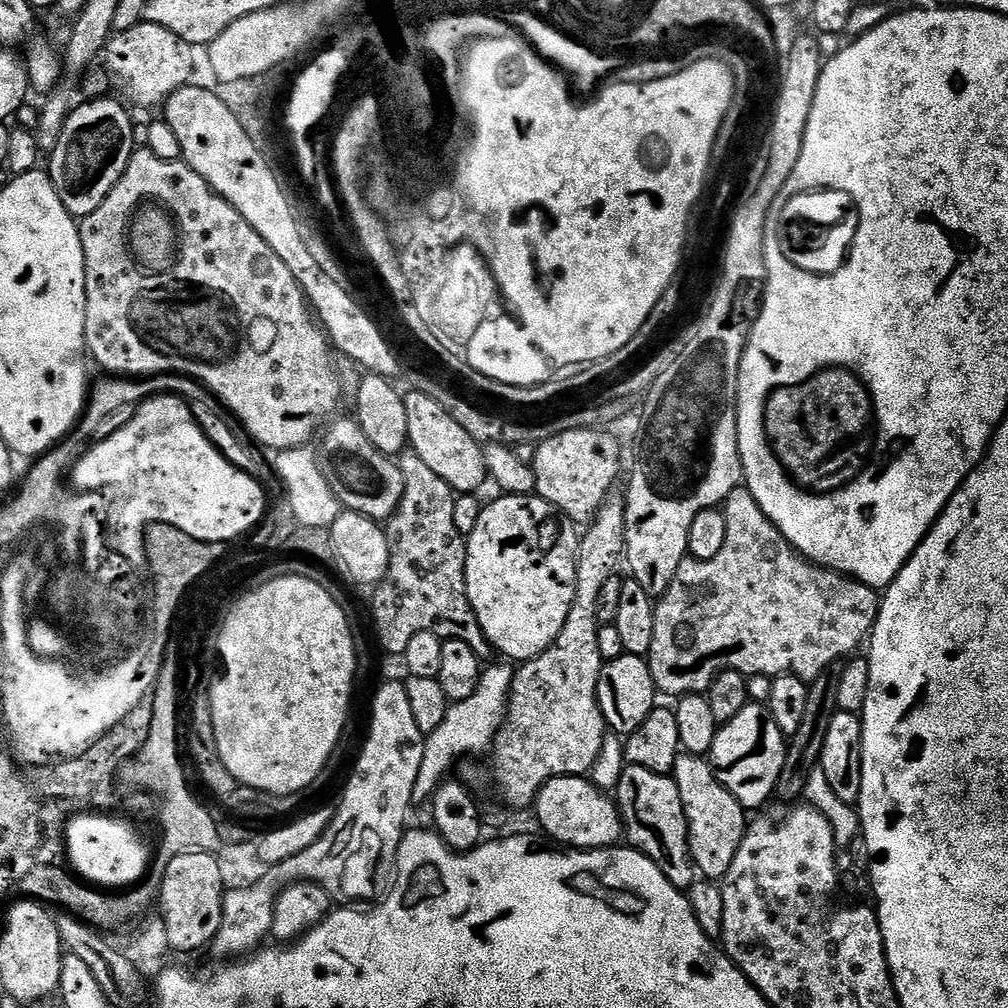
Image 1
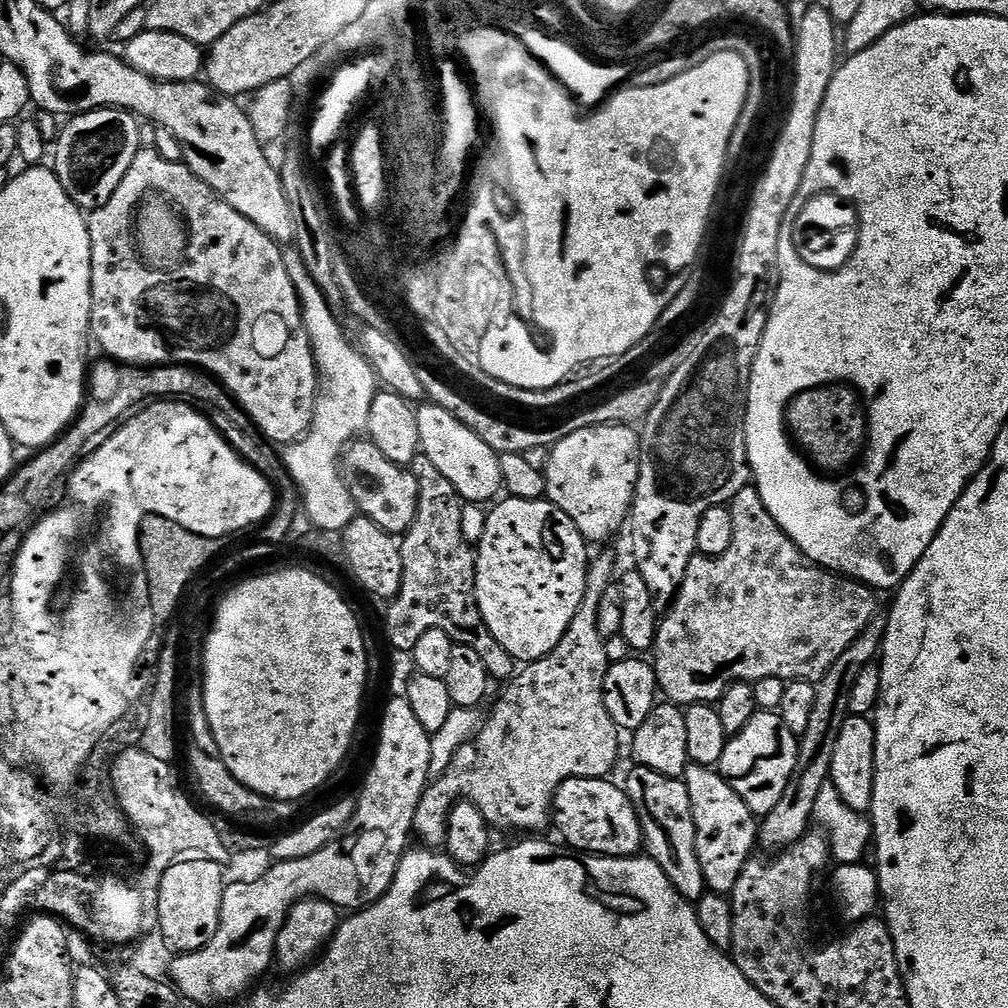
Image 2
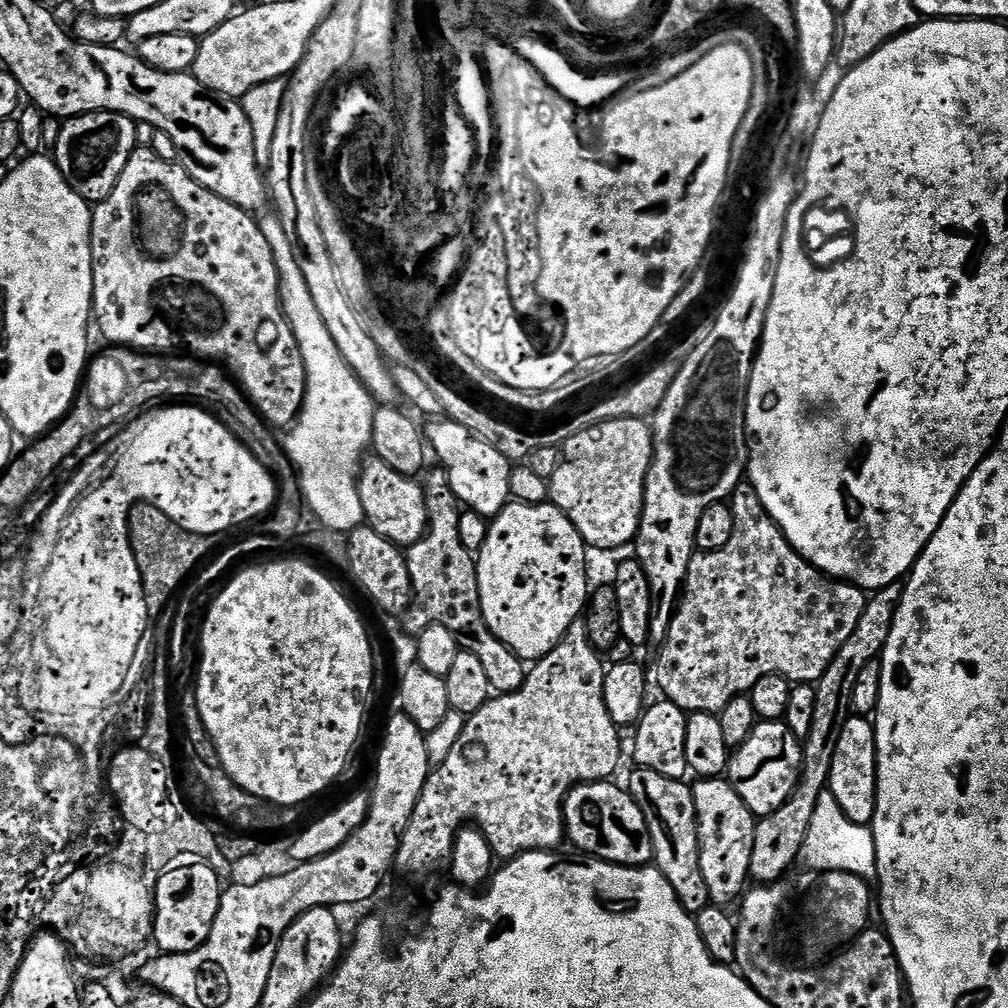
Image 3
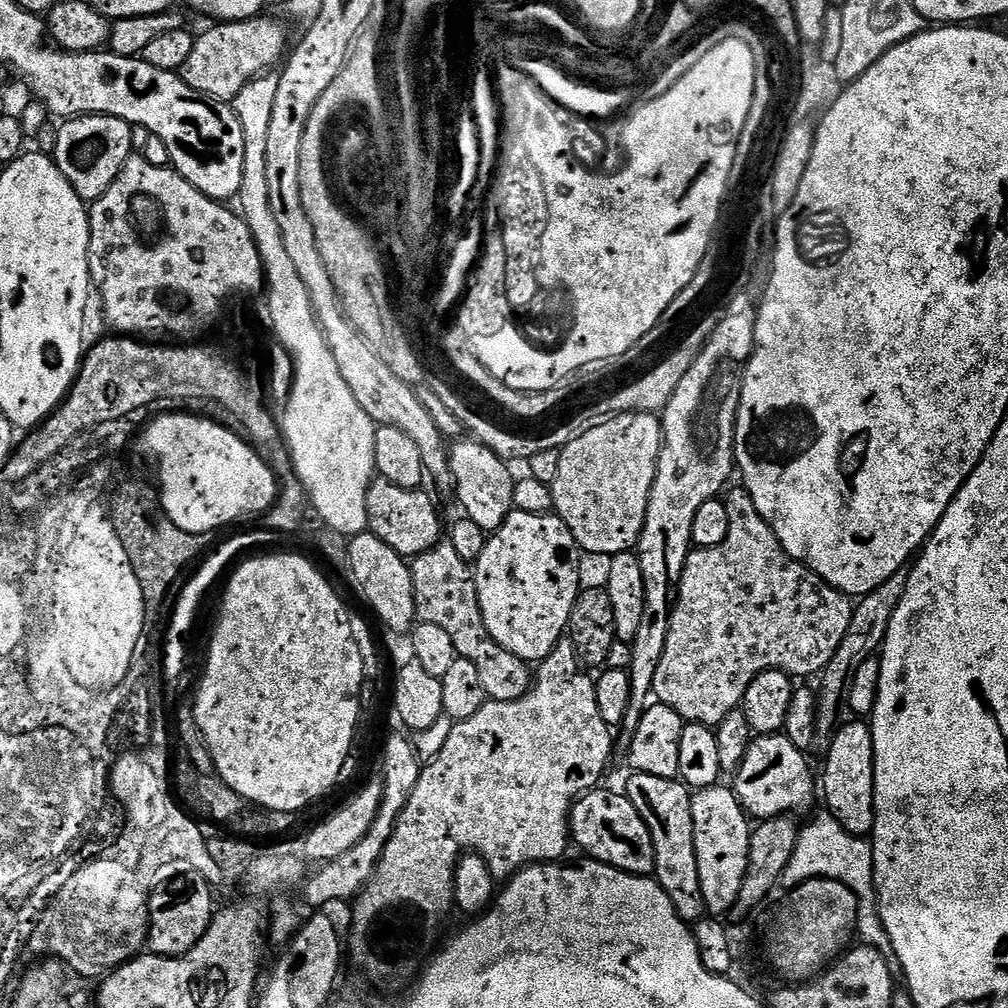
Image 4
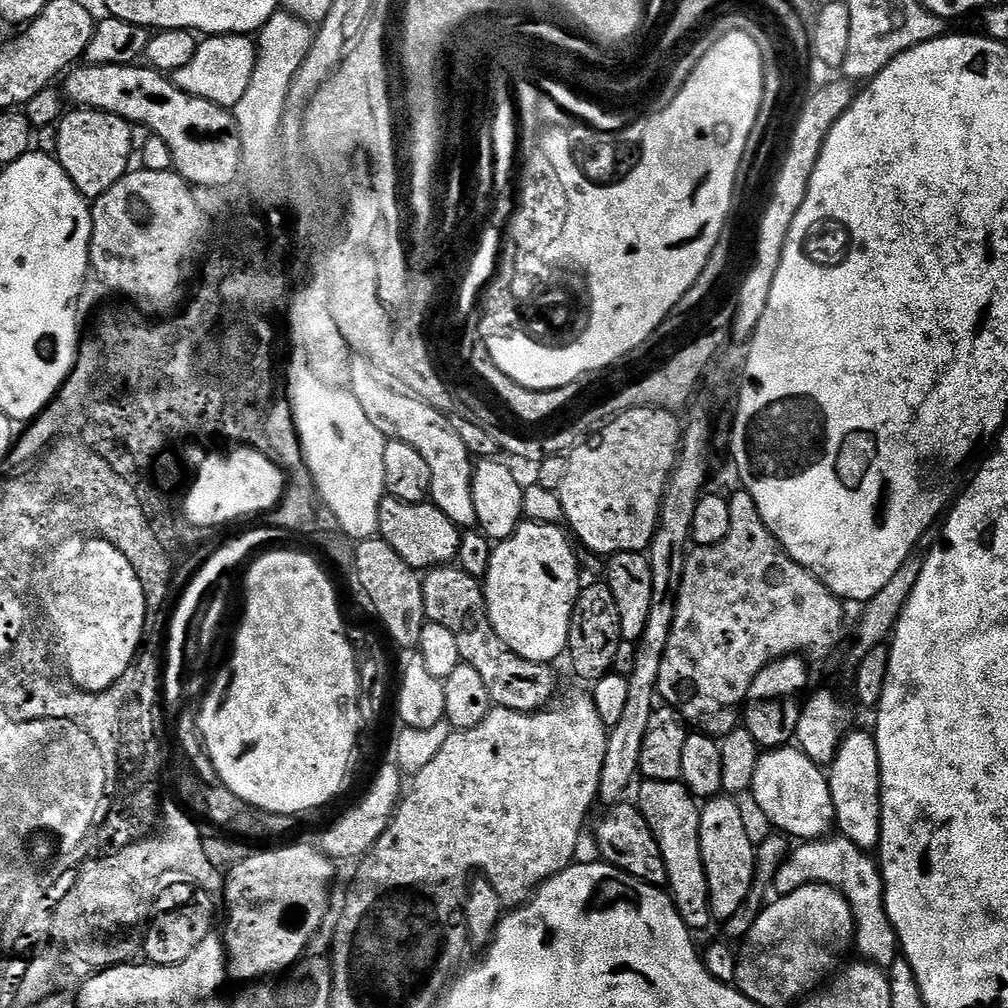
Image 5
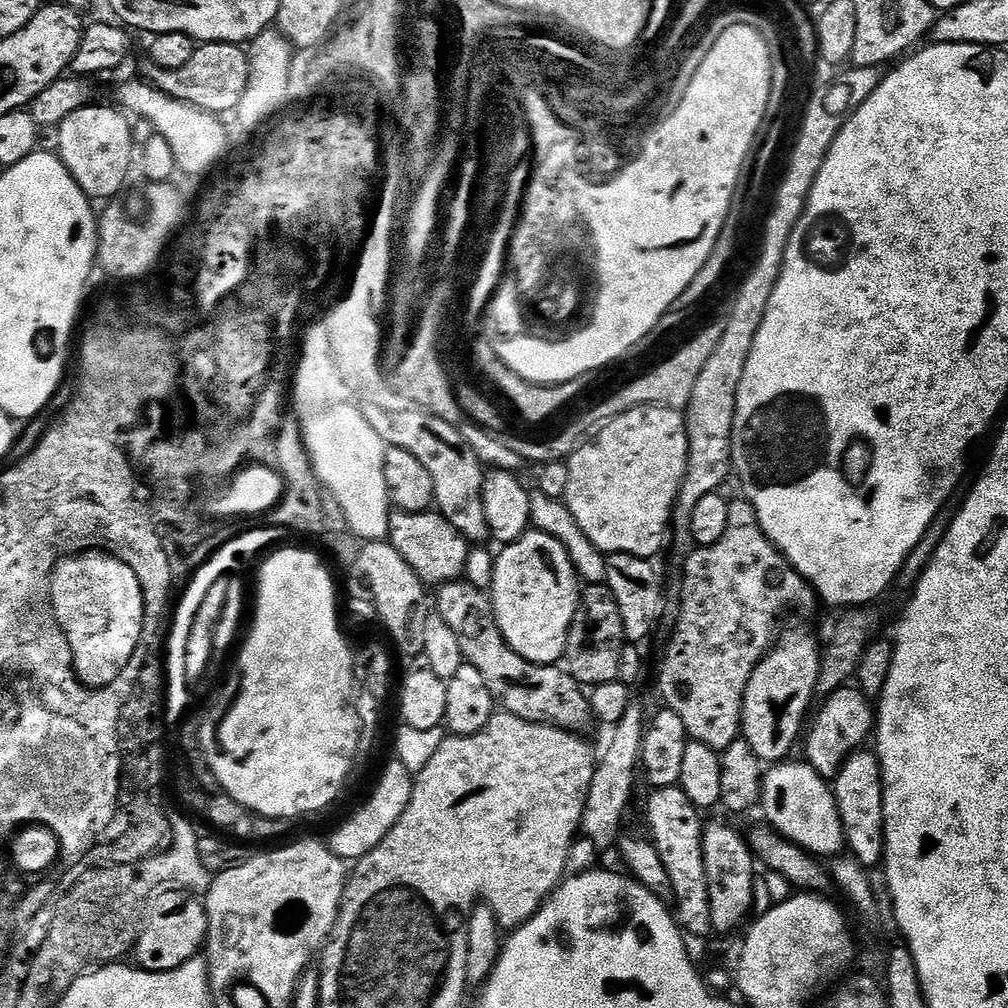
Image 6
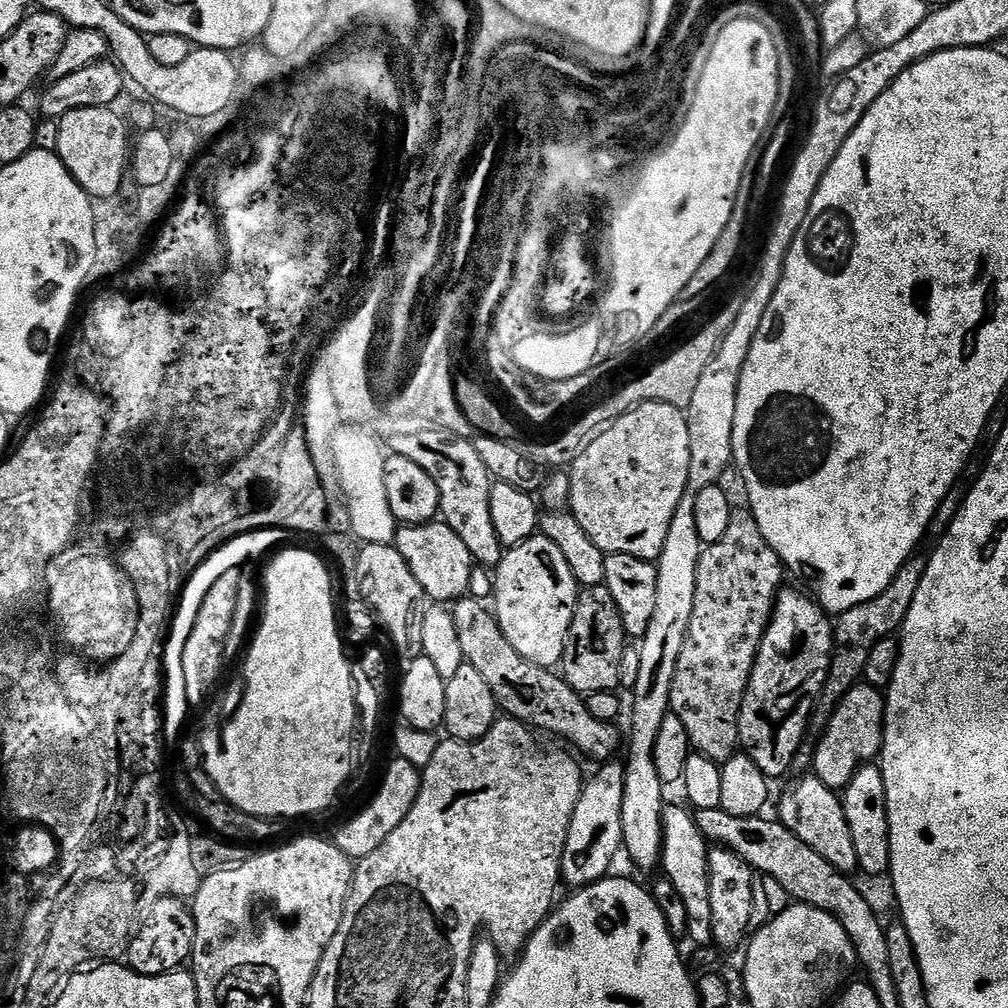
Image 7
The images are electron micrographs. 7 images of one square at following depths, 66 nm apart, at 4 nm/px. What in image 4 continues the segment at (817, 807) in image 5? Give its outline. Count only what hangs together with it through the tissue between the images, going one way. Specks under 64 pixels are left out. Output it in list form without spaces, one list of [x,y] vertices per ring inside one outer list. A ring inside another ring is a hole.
[[[760,734],[753,739],[745,760],[734,774],[734,791],[749,817],[766,821],[772,817],[787,817],[817,799],[818,784],[812,781],[807,755],[785,734]]]

